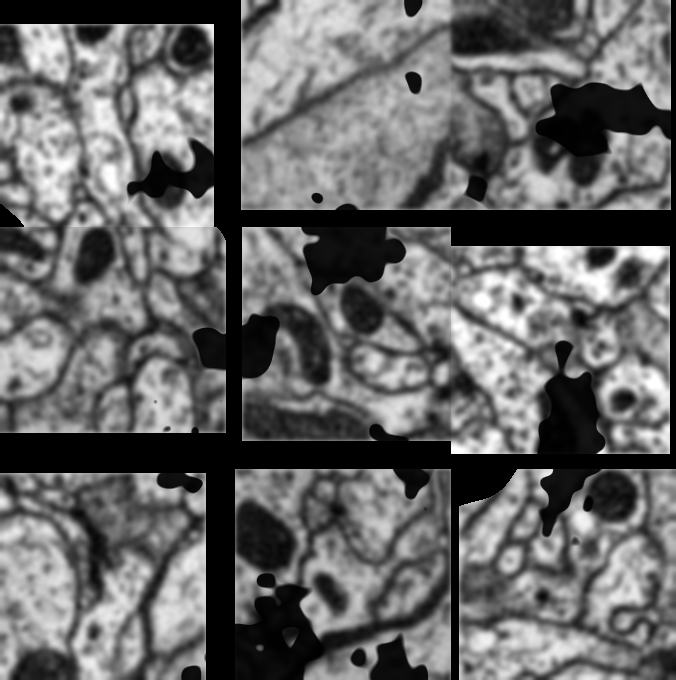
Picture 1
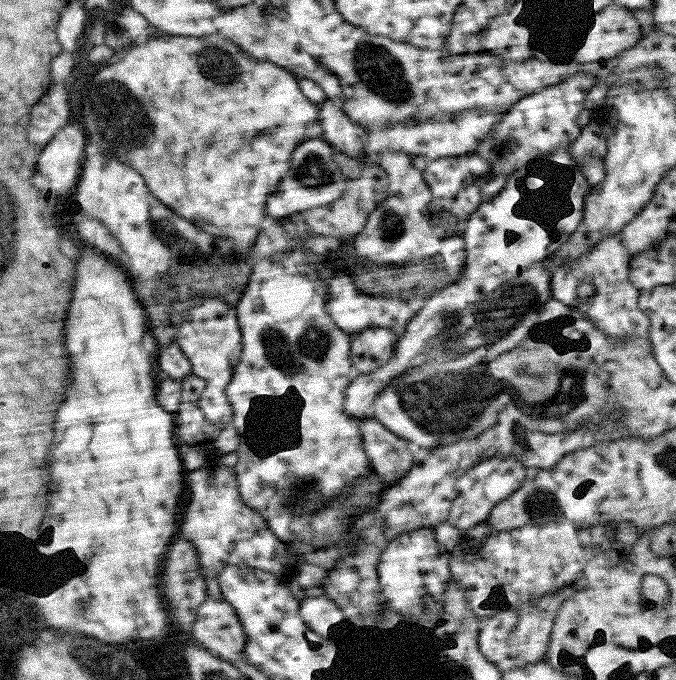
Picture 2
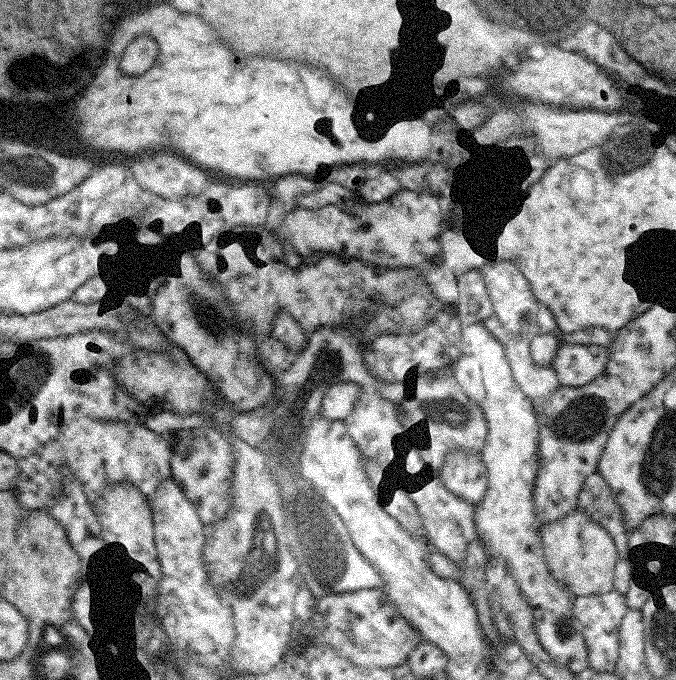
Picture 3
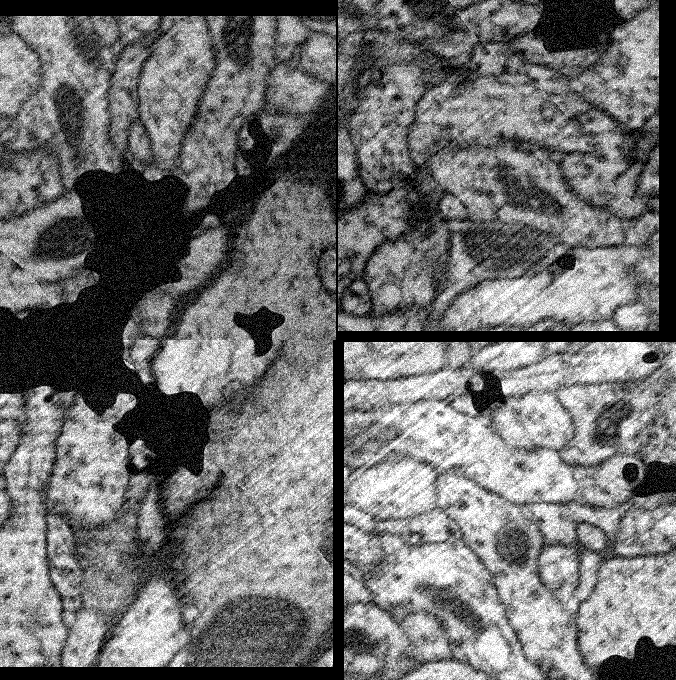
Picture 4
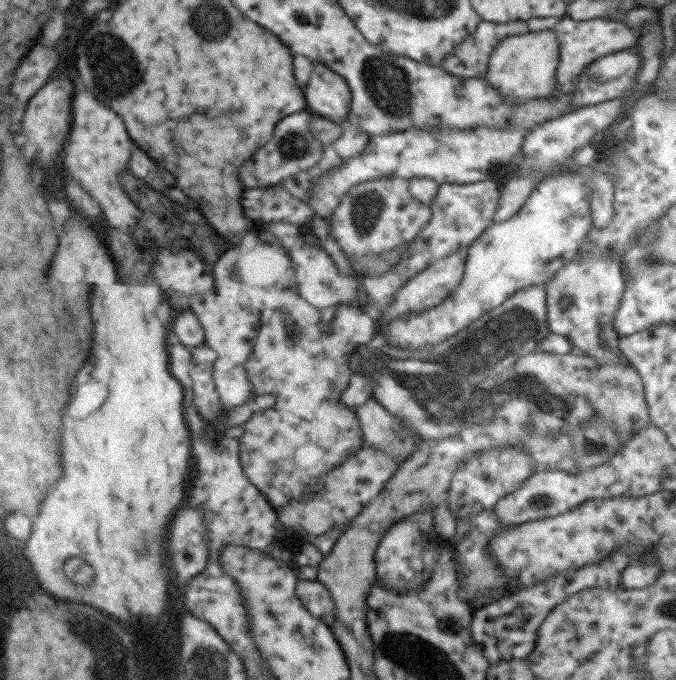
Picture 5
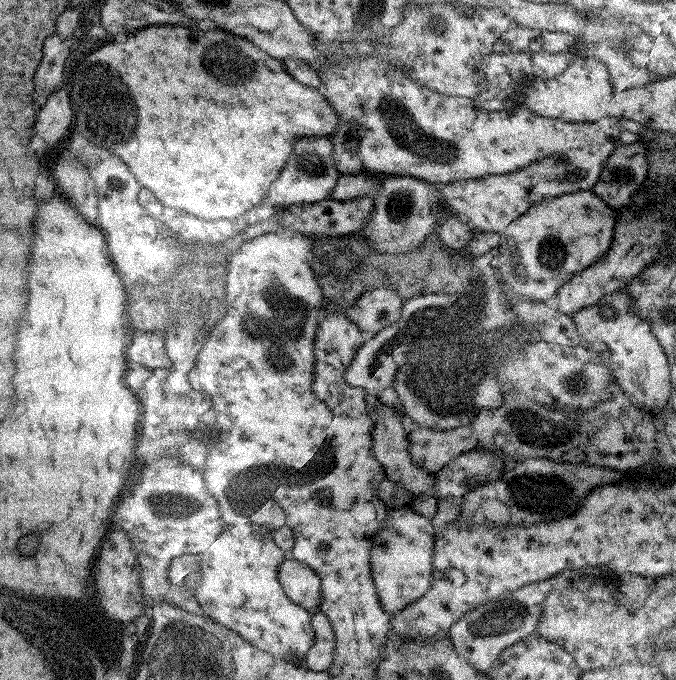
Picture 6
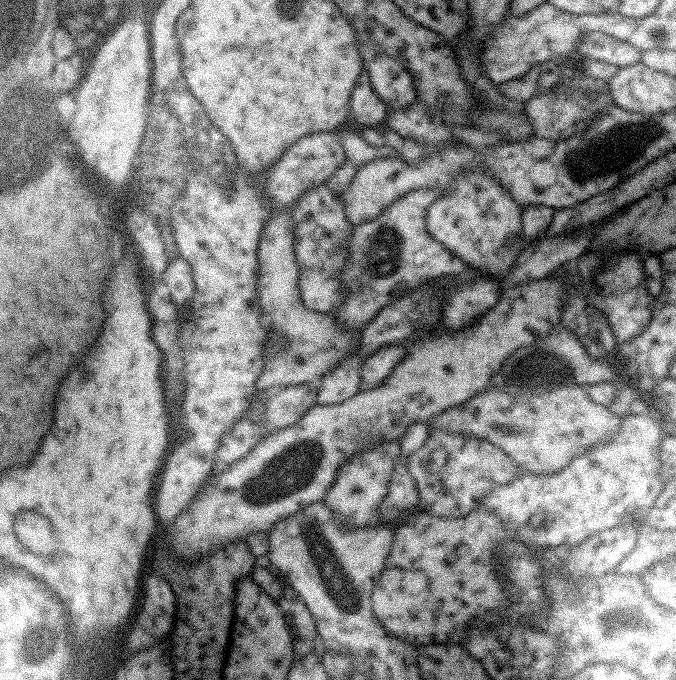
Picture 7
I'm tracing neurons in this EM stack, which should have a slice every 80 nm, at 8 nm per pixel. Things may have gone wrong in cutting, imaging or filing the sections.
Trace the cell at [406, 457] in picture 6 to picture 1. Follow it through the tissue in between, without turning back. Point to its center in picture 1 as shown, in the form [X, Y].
[610, 0]

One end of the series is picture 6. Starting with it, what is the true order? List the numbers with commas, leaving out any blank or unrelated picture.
6, 1, 2, 5, 3, 4, 7

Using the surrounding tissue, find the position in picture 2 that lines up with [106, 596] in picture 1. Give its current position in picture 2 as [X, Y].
[148, 232]

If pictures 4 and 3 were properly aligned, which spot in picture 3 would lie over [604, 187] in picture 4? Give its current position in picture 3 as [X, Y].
[222, 483]

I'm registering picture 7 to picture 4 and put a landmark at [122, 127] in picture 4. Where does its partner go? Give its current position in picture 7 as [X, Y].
[283, 589]

